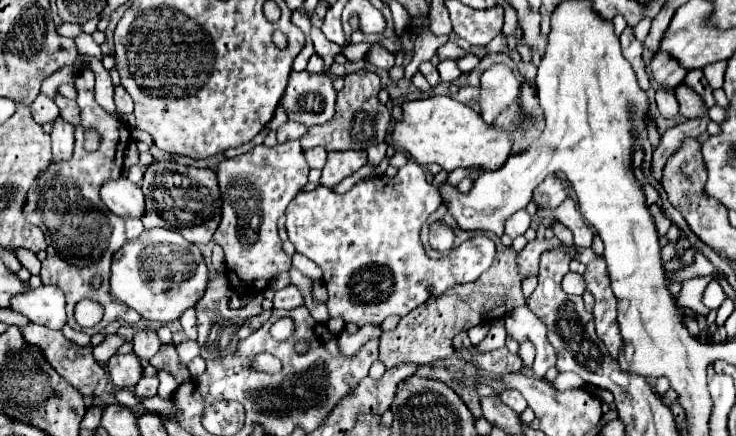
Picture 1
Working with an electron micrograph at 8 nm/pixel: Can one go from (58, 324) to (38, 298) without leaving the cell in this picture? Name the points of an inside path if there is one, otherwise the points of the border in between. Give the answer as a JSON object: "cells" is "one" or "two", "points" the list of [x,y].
{"cells":"one","points":[[46,311]]}

